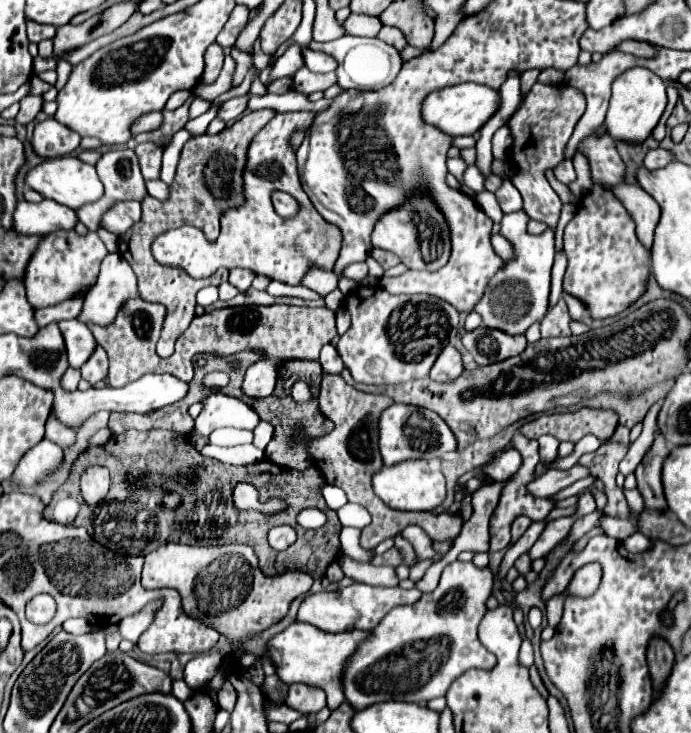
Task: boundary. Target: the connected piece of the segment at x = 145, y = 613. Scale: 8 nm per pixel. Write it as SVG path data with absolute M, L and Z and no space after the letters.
M162 600L150 602L136 615L128 615L124 617L124 621L120 621L120 633L124 639L136 643L138 637L150 627L150 623L154 621L155 613L162 606Z

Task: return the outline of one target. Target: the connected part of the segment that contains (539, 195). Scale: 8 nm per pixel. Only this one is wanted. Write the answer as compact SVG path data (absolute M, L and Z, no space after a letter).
M536 83L526 93L520 109L508 121L514 139L510 149L510 161L516 169L512 183L524 199L524 213L530 219L546 223L552 231L556 231L558 227L562 201L556 195L556 191L550 187L546 179L546 171L558 167L566 159L564 149L568 145L568 137L572 137L572 129L576 127L576 121L580 121L580 117L584 115L584 105L586 105L584 95L580 95L578 89L572 89L568 85Z

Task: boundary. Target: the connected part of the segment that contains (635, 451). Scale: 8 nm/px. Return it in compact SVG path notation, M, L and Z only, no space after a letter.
M656 403L646 419L644 419L644 429L642 429L642 435L630 445L630 451L626 453L626 457L622 459L622 465L620 465L620 473L628 475L628 473L634 473L636 467L640 465L640 461L644 459L644 455L650 451L652 443L654 443L654 433L656 433L656 415L660 411L660 403Z

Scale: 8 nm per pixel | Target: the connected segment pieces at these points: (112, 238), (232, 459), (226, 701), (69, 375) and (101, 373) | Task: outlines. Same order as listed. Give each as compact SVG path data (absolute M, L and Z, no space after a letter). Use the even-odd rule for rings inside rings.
M98 229L98 235L100 235L100 239L104 241L108 253L116 253L116 251L118 251L118 237L116 237L116 235L108 233L106 229Z
M206 445L200 453L206 457L214 457L222 463L230 463L230 465L250 465L250 463L262 461L264 457L264 451L256 449L254 445L238 445L232 449L224 449L218 445Z
M225 680L222 691L218 692L219 708L231 713L234 703L236 703L236 693L234 693L234 688L231 683L228 680ZM230 689L232 689L232 691L230 691Z
M68 369L62 377L62 387L74 391L78 387L78 381L80 381L80 369Z
M96 345L92 357L82 365L82 377L88 379L90 383L96 383L100 379L104 379L108 373L108 357L104 353L104 349L100 349L100 345Z

